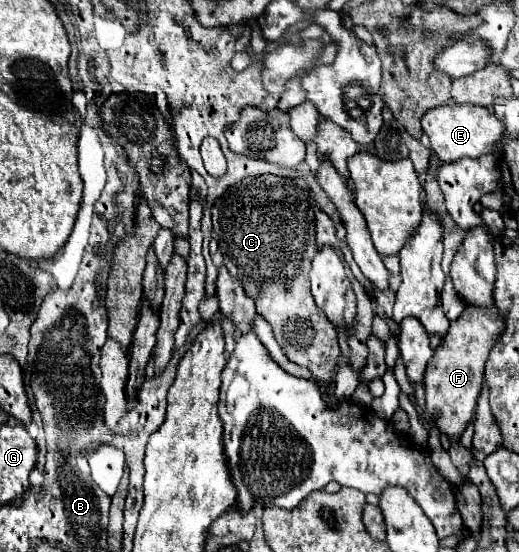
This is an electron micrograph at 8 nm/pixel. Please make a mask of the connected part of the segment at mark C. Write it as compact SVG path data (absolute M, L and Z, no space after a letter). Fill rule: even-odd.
M247 177L245 181L233 185L225 197L219 197L213 205L213 235L219 241L219 251L225 257L225 267L231 277L235 277L245 293L255 301L257 313L273 327L275 339L285 351L287 359L309 369L313 381L329 385L333 381L333 371L337 369L341 347L337 331L329 329L329 321L317 313L313 305L313 295L309 289L309 271L315 257L315 195L305 183L305 179L287 179L287 177Z

